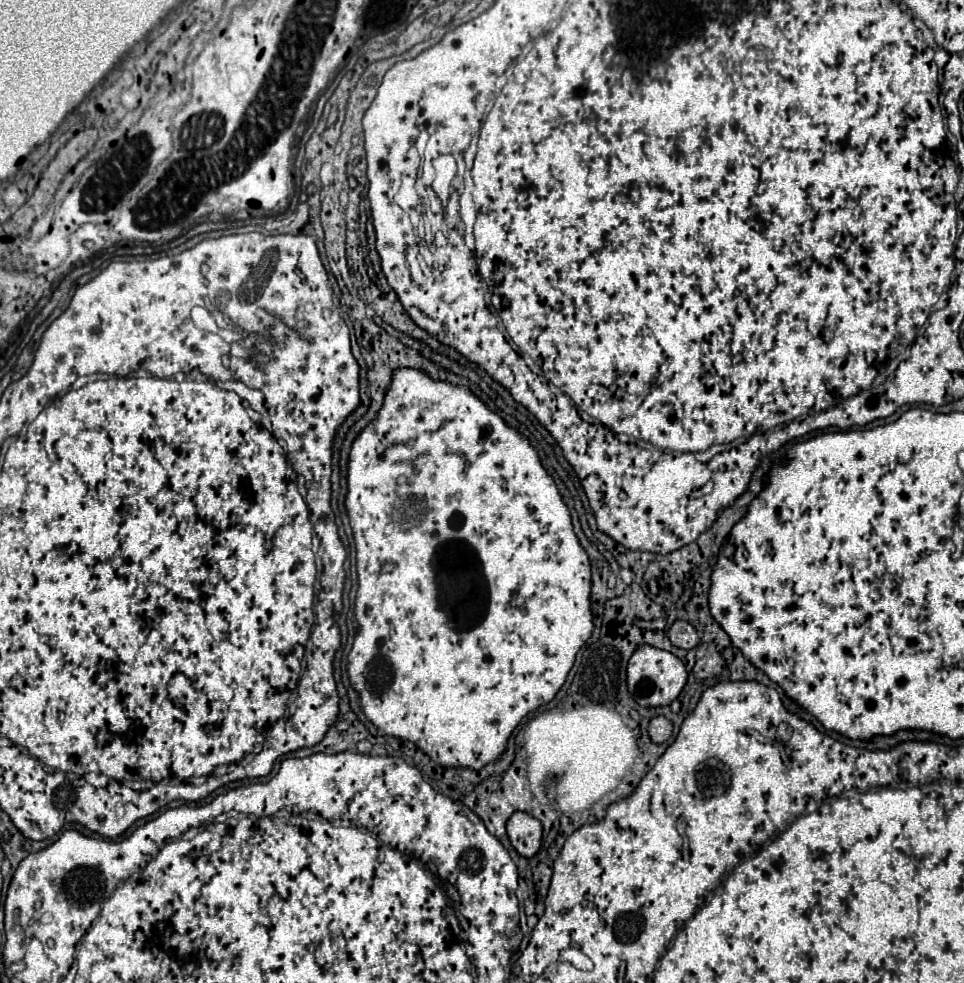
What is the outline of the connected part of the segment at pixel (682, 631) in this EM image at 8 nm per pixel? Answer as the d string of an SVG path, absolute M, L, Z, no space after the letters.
M676 620L672 624L672 628L668 630L668 636L670 636L670 642L674 646L684 648L684 650L690 650L700 642L700 636L698 636L696 628L686 620Z

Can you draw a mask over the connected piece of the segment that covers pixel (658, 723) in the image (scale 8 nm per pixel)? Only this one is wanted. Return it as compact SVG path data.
M656 716L656 718L650 720L648 734L650 734L652 742L656 742L656 744L666 742L672 736L672 722L668 718L664 718L664 716Z

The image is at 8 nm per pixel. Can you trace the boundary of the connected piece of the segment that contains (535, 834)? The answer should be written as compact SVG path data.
M514 812L508 820L508 838L520 856L532 858L542 844L542 824L526 812Z

